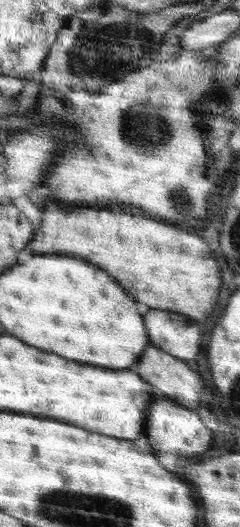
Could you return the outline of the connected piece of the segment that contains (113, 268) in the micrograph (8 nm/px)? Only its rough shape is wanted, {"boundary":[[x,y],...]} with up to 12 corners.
{"boundary":[[49,204],[19,260],[83,256],[151,309],[205,322],[221,270],[197,234]]}

